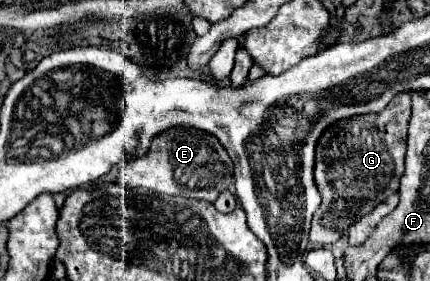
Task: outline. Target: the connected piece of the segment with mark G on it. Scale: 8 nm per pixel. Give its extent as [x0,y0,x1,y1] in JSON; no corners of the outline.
[309,92,411,244]

